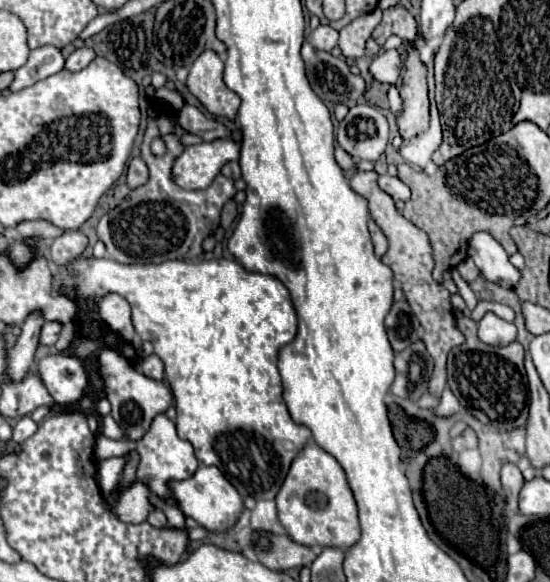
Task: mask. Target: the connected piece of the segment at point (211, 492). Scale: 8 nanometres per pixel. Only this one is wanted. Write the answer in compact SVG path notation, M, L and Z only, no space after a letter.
M199 465L197 473L187 479L187 481L171 481L171 491L175 493L181 511L185 517L193 517L203 529L207 531L229 531L241 511L243 511L243 499L237 493L237 489L223 477L223 473L219 473L219 469L215 467L207 467L207 465Z

